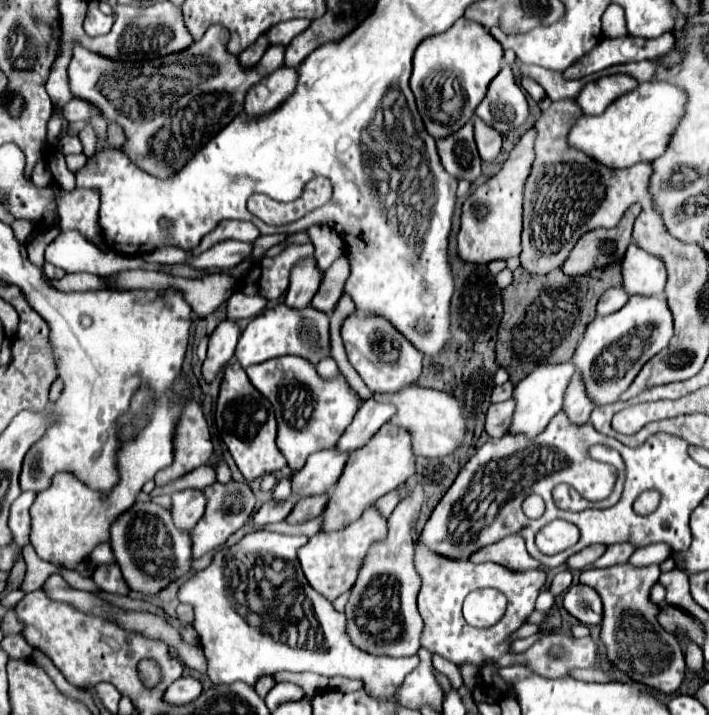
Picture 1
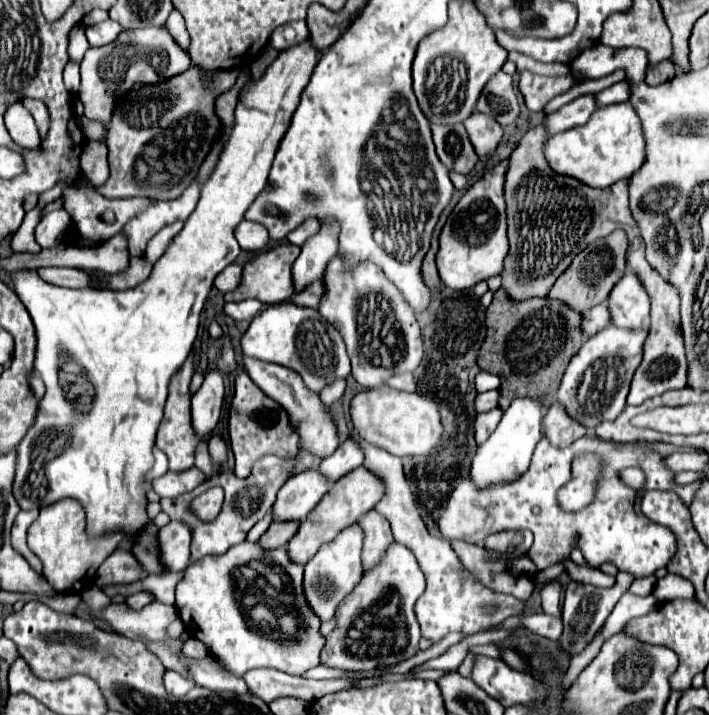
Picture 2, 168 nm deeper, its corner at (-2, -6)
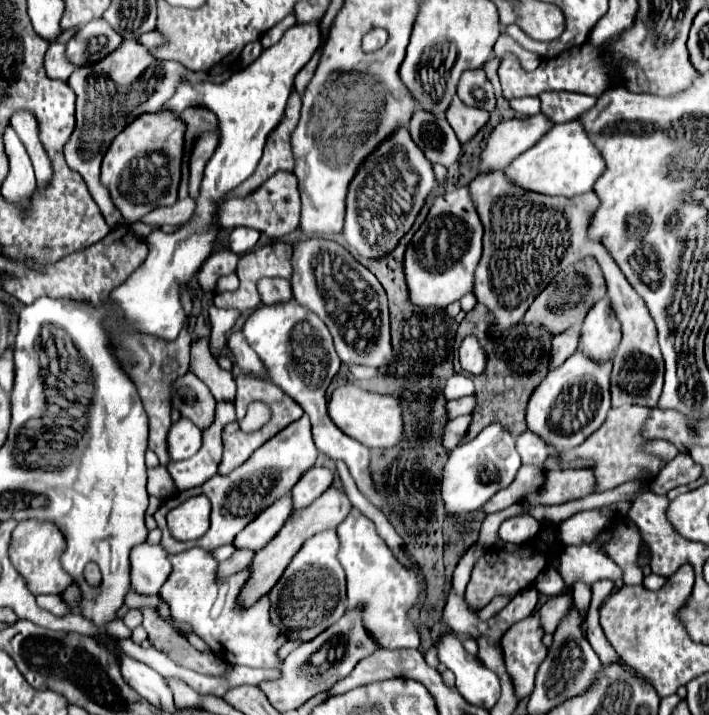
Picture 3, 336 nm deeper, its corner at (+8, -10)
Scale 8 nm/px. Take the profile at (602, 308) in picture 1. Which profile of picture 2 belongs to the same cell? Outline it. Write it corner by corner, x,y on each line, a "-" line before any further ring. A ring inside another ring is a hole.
599,305
599,307
591,307
589,311
583,313
583,321
579,325
579,329
587,335
593,337
595,333
599,333
601,329
605,329
609,325
609,315
607,315
607,305

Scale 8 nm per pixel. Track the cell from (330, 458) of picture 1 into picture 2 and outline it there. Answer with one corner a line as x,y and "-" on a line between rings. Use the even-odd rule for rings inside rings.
303,471
293,475
277,495
271,509
273,521
303,521
309,511
327,493
331,483
319,471

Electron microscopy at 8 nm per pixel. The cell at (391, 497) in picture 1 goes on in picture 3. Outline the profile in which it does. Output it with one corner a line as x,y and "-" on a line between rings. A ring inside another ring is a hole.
353,509
347,519
337,527
341,541
339,561
347,573
349,607
363,603
363,621
373,639
387,649
419,649
419,633
413,629
407,611
417,601
419,583
415,573
397,563
385,541
377,535
373,521

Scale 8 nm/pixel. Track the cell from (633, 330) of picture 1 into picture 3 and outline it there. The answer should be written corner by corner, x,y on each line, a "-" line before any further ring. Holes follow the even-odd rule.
575,351
561,367
549,371
549,375
533,391
527,405
527,429
547,441
553,451
569,451
583,443
601,427
611,409
611,367
613,359
605,363
593,363
593,359
589,359
583,351

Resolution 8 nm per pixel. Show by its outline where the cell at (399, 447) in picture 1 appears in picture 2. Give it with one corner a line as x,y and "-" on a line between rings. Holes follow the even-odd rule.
357,467
355,471
347,473
323,495
323,499
319,501
319,507
315,507
315,511
307,515
307,519
299,525
297,533
291,537
289,549
287,549
291,563
305,565
315,555
315,551
319,551
323,543
329,543
343,527
353,525
355,519
359,519
359,515
371,511
381,497
383,497
383,481
371,475
369,471
365,471
365,467

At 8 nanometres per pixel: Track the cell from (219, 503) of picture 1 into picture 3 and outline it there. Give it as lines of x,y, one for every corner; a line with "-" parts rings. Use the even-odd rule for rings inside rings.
303,415
299,421
291,423
289,427
279,431
273,439
269,439
269,443
259,447
259,451
255,451
241,467
231,471
227,477
215,475
207,483
203,483
201,487
181,491
181,493
165,499
155,513
155,521
157,521
159,529
163,531
161,543
165,545
165,549
169,553
183,553
183,551
193,549
193,547
201,547
205,551
215,551
217,547
231,543
235,539
235,535
241,529
245,529
247,523
251,523
261,509
269,507
275,499
287,495
293,489
293,485
299,481
299,477
315,465
315,459
317,459
317,449
315,449
313,437
311,437
311,423
309,423
309,417
-
201,493
205,493
211,501
211,527
209,527
209,531
197,541
177,541
177,539
173,539
173,535
169,533
167,523
165,523
167,511
173,509
175,505
183,503
185,499
189,499
193,495
201,495
-
251,503
259,503
259,509
251,509
249,507

